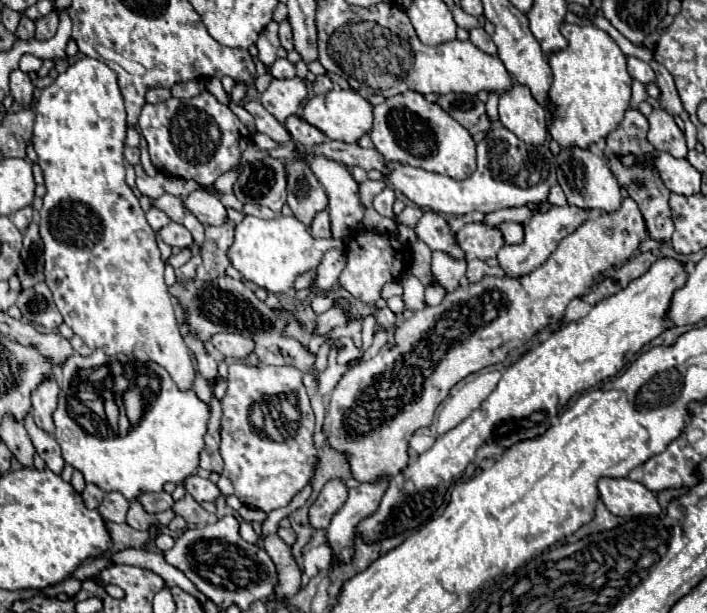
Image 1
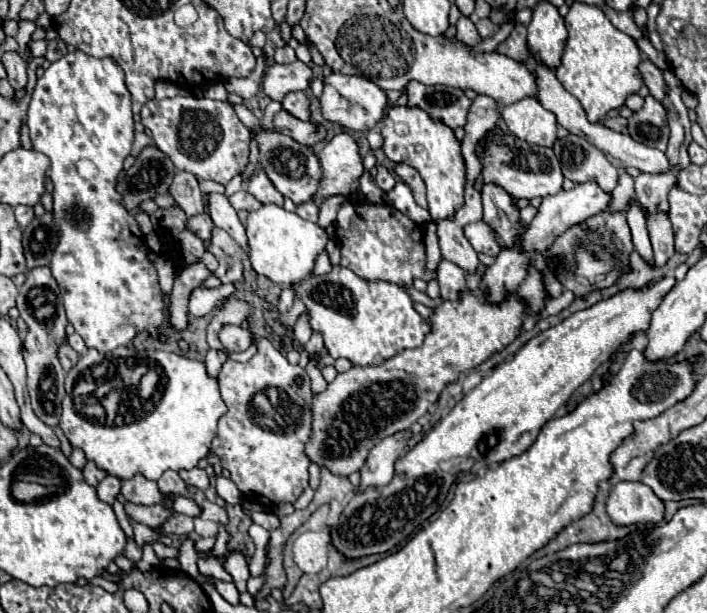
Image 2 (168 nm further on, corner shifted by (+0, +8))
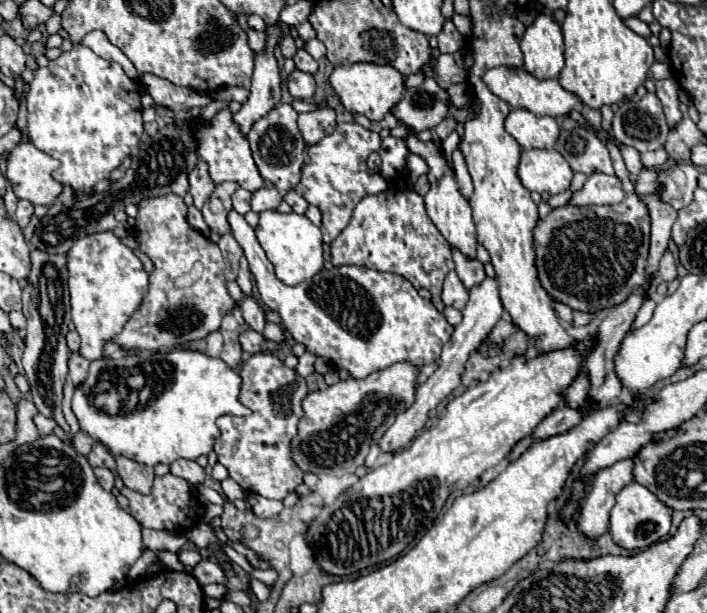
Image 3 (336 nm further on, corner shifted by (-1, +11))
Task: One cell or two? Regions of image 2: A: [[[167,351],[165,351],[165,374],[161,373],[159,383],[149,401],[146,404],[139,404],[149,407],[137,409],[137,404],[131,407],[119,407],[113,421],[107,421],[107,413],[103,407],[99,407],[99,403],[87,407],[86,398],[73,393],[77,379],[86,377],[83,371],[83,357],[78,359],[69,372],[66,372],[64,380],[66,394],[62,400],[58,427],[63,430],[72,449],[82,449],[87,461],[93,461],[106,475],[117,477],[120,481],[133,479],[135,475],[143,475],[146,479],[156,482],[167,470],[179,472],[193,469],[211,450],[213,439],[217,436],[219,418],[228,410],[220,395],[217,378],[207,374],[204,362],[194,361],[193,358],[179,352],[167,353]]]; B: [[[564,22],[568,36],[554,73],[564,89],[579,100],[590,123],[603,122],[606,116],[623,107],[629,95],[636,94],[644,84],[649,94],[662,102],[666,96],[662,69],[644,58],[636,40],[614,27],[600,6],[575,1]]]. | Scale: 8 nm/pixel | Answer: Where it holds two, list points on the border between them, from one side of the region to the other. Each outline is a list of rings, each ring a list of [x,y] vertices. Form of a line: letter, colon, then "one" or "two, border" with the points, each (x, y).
A: one
B: two, border (643, 57), (638, 63), (637, 69), (644, 83)

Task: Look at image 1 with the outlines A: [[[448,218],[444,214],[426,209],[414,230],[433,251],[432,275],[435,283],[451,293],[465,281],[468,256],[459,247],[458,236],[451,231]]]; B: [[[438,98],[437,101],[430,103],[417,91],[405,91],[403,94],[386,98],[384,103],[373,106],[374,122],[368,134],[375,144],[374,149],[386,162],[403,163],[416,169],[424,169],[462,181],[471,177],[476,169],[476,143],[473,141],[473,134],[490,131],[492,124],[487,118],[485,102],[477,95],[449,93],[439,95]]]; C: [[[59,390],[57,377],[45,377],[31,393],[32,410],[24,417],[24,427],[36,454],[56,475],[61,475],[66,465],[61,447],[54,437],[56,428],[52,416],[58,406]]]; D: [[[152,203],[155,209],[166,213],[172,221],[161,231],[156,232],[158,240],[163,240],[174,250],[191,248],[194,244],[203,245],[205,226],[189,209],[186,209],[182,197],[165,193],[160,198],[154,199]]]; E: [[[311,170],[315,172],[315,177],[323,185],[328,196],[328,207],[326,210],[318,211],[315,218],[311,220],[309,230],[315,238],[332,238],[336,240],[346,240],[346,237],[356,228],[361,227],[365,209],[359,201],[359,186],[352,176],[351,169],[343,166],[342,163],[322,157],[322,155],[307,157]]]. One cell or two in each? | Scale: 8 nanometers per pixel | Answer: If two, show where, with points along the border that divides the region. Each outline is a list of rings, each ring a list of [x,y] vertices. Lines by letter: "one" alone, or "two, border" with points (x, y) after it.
A: two, border (433, 252), (440, 250), (453, 258), (465, 260)
B: two, border (434, 102), (453, 118), (472, 135)
C: two, border (31, 411), (34, 422), (53, 434)
D: two, border (172, 222), (182, 224), (191, 233), (194, 243)
E: two, border (326, 209), (330, 222), (330, 237)

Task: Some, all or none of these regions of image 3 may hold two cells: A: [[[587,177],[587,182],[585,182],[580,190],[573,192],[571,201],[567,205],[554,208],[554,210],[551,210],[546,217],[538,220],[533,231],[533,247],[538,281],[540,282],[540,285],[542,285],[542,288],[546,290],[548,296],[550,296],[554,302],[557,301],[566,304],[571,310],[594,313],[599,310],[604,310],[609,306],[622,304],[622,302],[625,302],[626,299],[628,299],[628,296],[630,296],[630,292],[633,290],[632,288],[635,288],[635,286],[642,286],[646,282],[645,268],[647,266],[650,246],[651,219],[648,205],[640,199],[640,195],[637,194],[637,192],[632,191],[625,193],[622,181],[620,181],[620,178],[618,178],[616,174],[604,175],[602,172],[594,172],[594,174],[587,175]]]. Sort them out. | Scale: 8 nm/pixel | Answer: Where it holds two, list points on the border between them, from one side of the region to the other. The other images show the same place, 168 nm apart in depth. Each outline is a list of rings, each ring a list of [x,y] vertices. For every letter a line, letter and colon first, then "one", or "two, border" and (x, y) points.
A: two, border (625, 193), (622, 200), (617, 204), (589, 204), (586, 206), (569, 204)

